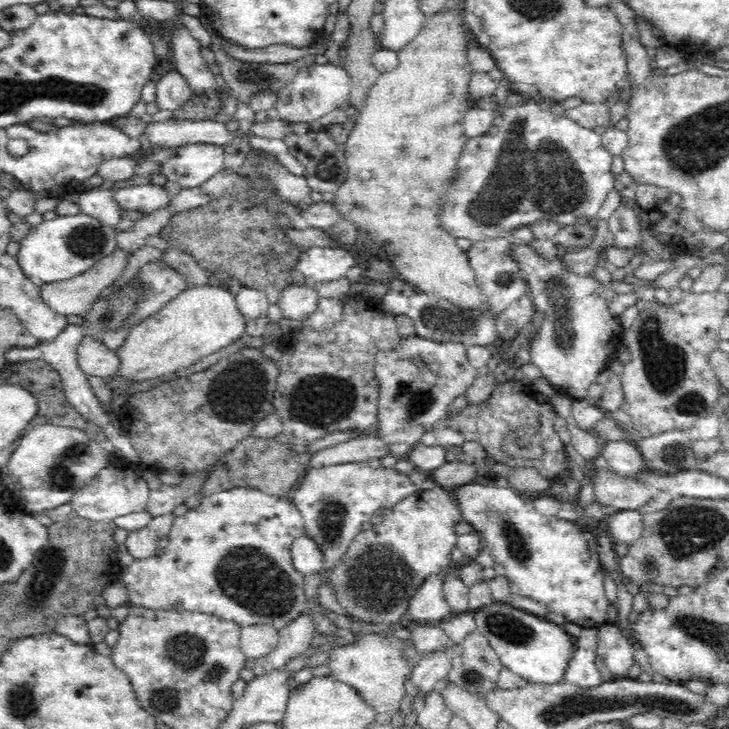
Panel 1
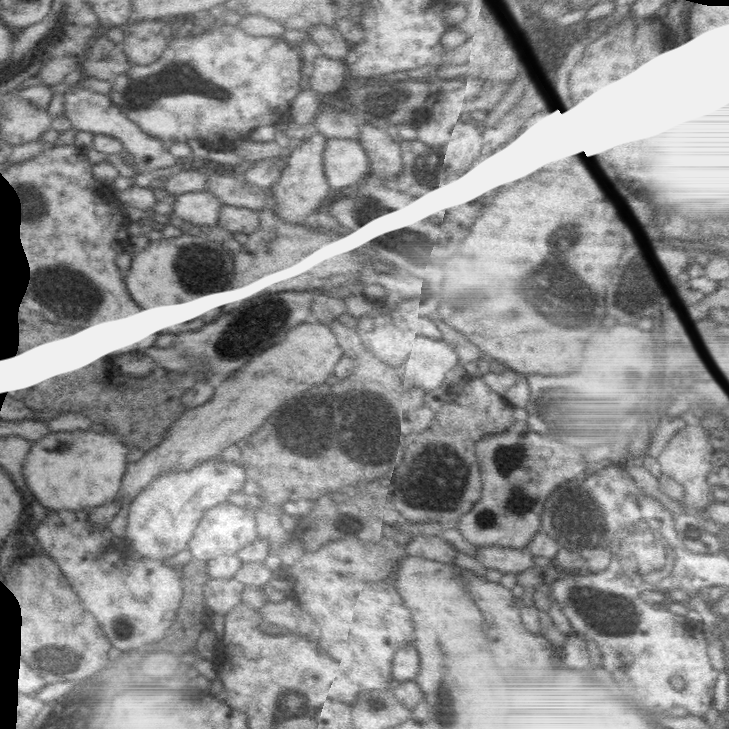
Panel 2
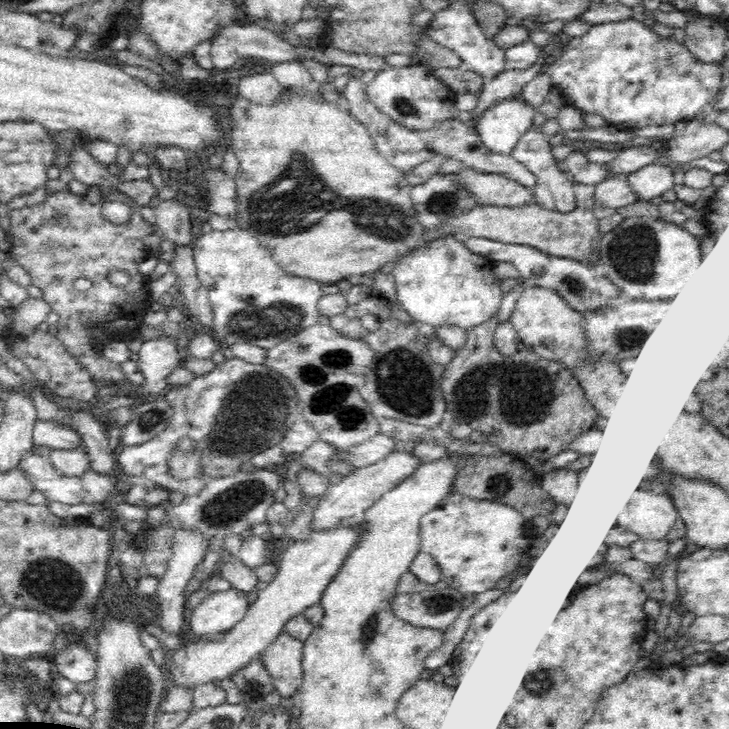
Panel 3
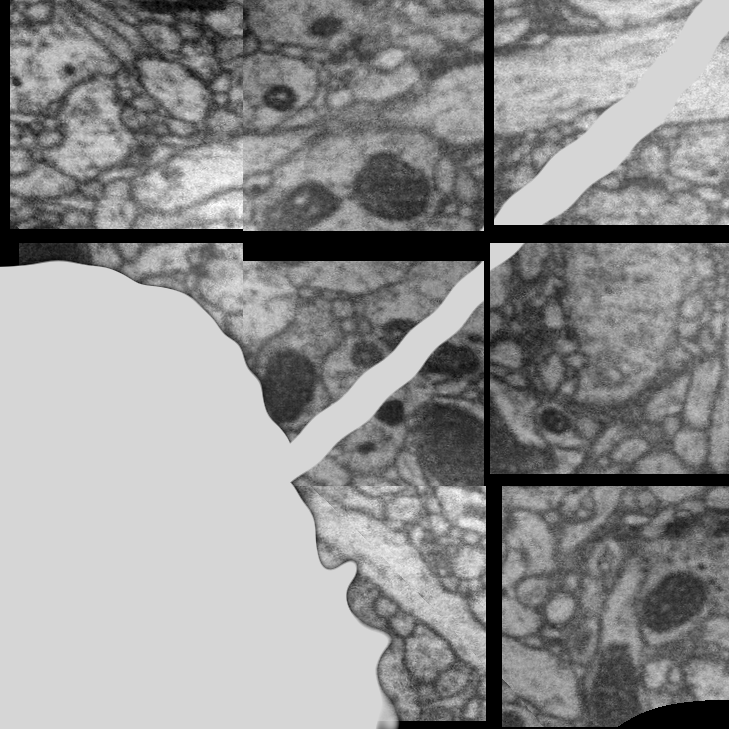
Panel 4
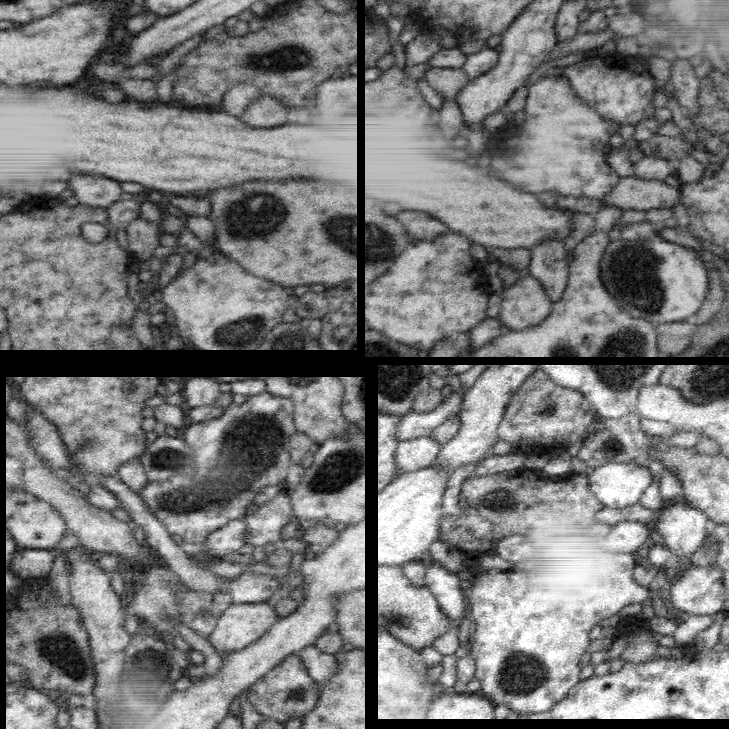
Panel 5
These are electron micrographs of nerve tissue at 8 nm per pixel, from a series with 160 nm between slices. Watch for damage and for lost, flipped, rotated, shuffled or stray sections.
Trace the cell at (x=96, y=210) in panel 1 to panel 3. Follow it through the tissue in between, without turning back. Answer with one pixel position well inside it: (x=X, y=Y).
(x=654, y=180)

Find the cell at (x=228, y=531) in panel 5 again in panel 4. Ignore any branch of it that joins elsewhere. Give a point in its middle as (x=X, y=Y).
(x=526, y=531)

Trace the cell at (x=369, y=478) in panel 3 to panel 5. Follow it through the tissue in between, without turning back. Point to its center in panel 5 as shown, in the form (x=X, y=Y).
(x=418, y=453)

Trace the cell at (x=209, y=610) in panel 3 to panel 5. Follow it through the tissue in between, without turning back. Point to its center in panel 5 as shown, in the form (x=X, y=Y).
(x=242, y=624)

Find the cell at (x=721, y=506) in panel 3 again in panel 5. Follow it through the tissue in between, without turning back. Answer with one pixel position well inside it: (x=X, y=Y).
(x=683, y=528)

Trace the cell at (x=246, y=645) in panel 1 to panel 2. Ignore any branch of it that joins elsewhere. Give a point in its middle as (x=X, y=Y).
(x=375, y=711)

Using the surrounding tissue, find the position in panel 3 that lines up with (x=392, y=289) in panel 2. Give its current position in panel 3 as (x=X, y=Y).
(x=462, y=251)

